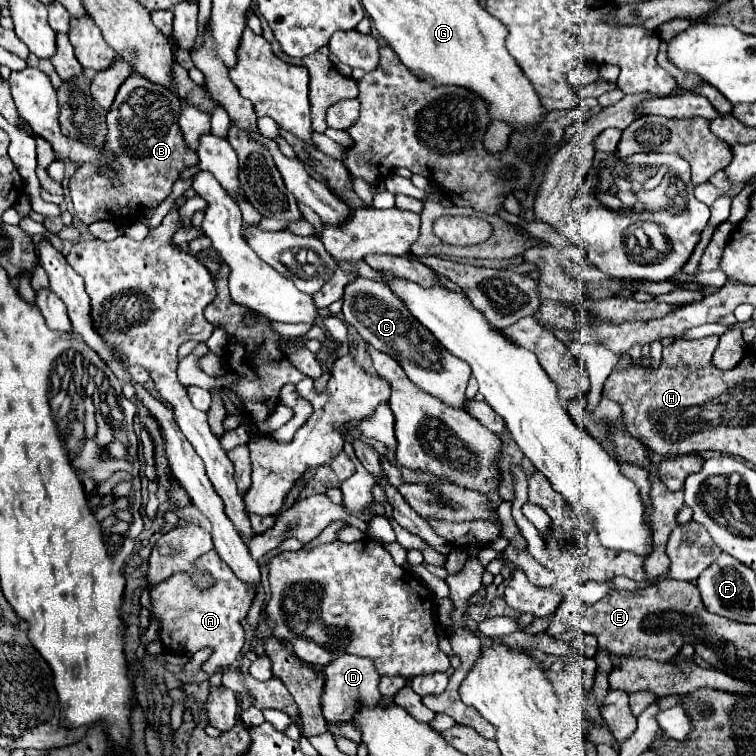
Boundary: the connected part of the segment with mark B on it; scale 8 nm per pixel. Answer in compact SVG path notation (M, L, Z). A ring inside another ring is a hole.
M132 74L120 86L114 104L108 110L106 150L118 154L118 160L108 164L108 168L124 174L124 190L116 190L102 174L98 174L96 166L78 168L70 178L70 196L76 216L84 224L110 220L124 226L168 198L180 170L198 162L196 152L192 152L192 148L184 142L184 134L178 126L180 110L182 104L174 90L148 82L148 78L142 78L140 74Z

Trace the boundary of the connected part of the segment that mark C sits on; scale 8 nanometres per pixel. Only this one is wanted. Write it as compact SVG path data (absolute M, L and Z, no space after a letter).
M358 276L346 284L342 300L344 300L342 304L344 320L352 324L368 344L392 356L416 386L444 400L448 406L454 406L454 408L464 406L466 402L464 390L472 376L468 362L444 350L440 342L436 342L436 338L432 338L428 330L424 330L424 326L418 326L420 322L416 322L412 314L404 310L404 304L394 294L390 294L390 290L382 282Z

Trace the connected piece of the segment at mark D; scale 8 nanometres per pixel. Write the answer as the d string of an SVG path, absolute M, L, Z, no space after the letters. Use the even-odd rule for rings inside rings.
M342 654L340 658L332 660L324 668L324 692L322 692L322 712L328 722L350 722L352 714L356 710L356 704L370 704L376 706L382 698L378 686L382 680L382 674L376 670L372 658L356 656L356 654Z

